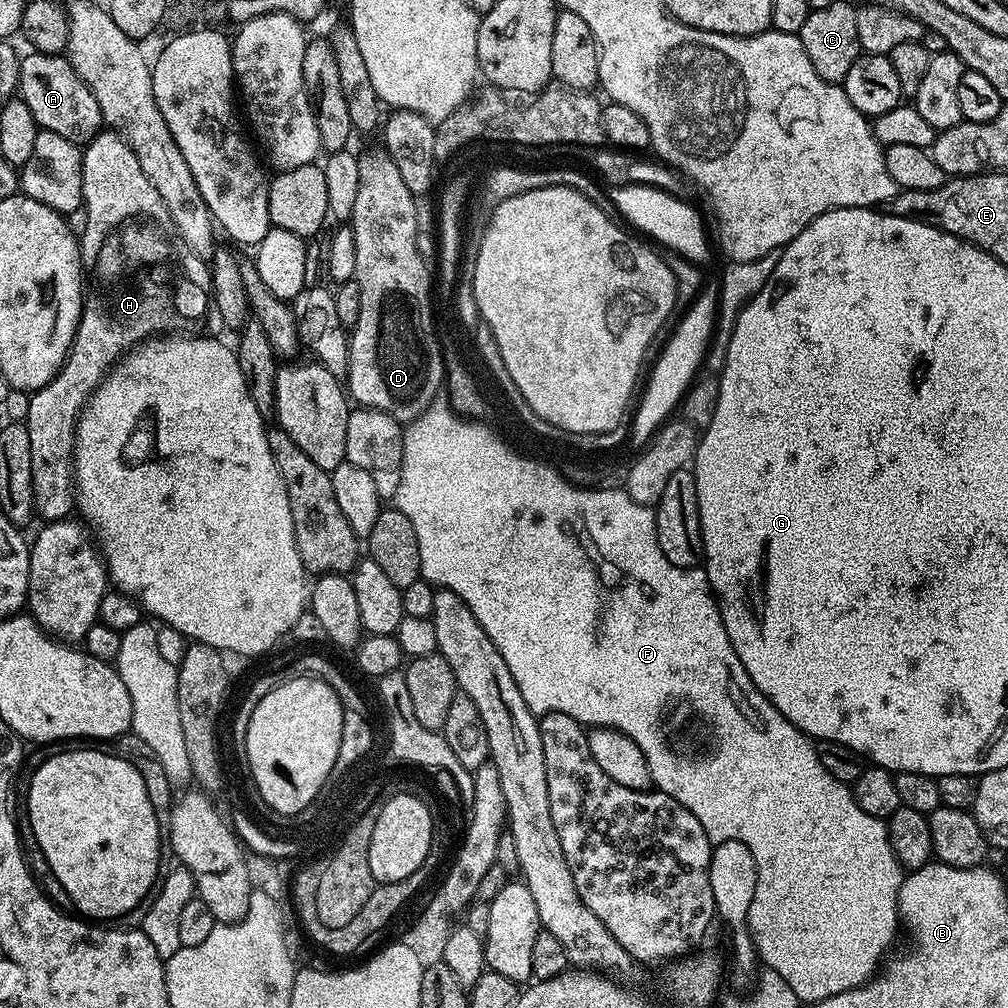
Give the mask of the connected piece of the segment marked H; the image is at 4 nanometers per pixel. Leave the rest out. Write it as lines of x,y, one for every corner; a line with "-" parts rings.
101,130
82,148
82,194
86,210
86,230
79,236
80,260
86,273
84,309
64,365
52,381
28,397
28,433
30,434
30,470
34,490
35,515
41,521
66,520
74,512
74,473
72,447
76,445
76,423
80,411
88,403
97,386
116,361
137,344
157,334
180,334
191,324
199,325
210,307
212,274
209,265
197,263
198,257
178,234
166,202
158,198
158,190
150,186
150,178
142,174
142,162
134,154
123,135
116,130

